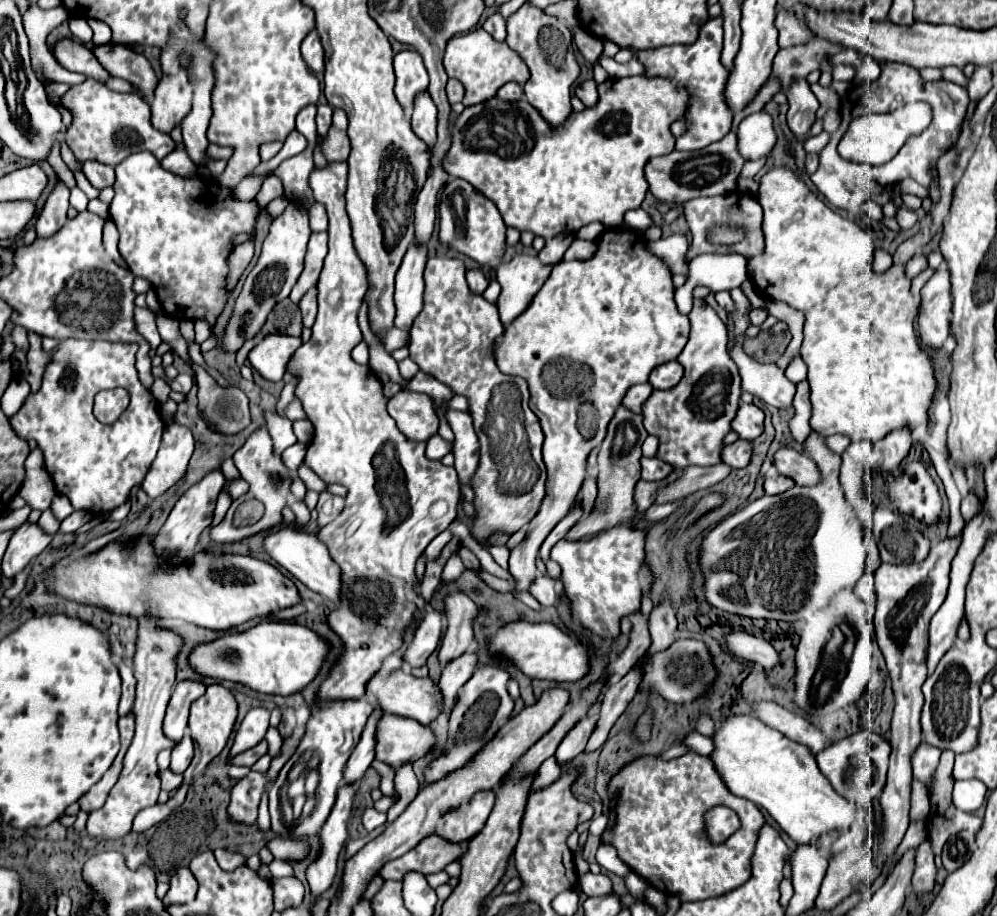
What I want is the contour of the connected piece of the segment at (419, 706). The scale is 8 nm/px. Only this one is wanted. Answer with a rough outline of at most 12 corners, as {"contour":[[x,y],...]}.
{"contour":[[403,669],[375,675],[367,689],[383,713],[423,725],[441,715],[431,677]]}

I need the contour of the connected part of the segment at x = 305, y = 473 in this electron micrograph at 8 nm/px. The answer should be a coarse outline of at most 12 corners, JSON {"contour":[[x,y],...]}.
{"contour":[[305,467],[297,469],[297,475],[317,493],[325,491],[325,483]]}

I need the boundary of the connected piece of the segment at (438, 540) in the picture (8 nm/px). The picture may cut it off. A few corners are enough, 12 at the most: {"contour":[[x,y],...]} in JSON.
{"contour":[[451,529],[439,533],[425,549],[427,559],[435,559],[451,541]]}

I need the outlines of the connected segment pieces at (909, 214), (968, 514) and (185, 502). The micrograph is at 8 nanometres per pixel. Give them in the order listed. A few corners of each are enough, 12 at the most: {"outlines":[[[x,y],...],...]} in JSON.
{"outlines":[[[907,207],[897,209],[897,223],[913,229],[917,215]],[[965,495],[961,515],[969,521],[981,509],[975,495]],[[225,483],[189,487],[153,537],[155,569],[193,563]]]}

